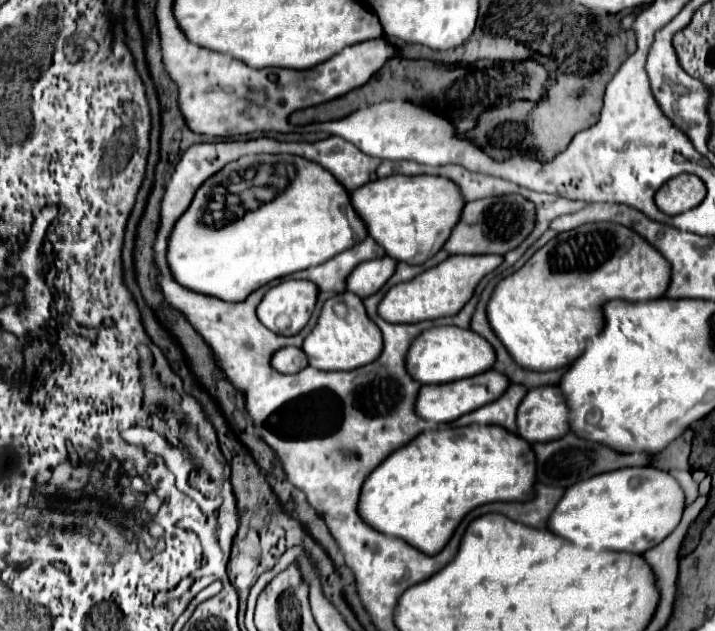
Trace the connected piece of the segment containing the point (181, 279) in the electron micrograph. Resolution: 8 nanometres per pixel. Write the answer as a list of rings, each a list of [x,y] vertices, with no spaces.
[[[286,153],[244,155],[238,161],[228,163],[196,191],[192,205],[176,221],[172,231],[168,263],[180,285],[234,303],[244,301],[252,291],[274,279],[320,265],[366,237],[366,225],[354,211],[350,193],[320,163]]]

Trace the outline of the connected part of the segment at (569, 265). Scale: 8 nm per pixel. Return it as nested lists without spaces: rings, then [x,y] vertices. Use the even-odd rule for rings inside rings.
[[[610,221],[586,223],[572,231],[560,233],[538,249],[522,269],[502,279],[488,303],[488,321],[520,367],[528,367],[532,371],[552,371],[578,359],[590,339],[604,329],[604,303],[612,299],[658,299],[670,285],[670,271],[672,267],[662,253],[644,241],[644,237],[636,235],[636,231]]]

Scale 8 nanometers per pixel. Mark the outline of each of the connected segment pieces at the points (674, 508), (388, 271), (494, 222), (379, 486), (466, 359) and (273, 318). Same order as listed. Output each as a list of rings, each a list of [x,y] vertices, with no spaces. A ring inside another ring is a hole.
[[[626,467],[572,485],[554,509],[548,529],[580,547],[644,553],[678,527],[684,507],[684,491],[668,471]]]
[[[388,257],[366,261],[354,269],[354,273],[346,281],[346,287],[348,291],[356,293],[362,299],[370,297],[394,275],[396,265],[398,265],[396,259],[388,259]]]
[[[510,193],[510,195],[502,195],[502,197],[476,199],[476,201],[466,203],[462,219],[454,227],[444,249],[450,255],[456,255],[456,253],[504,255],[506,251],[516,249],[532,233],[534,225],[536,225],[536,205],[518,193]],[[506,233],[508,233],[508,241],[506,241]]]
[[[500,425],[444,427],[420,433],[378,465],[362,487],[358,513],[370,527],[436,555],[466,513],[494,501],[530,501],[534,483],[536,453],[520,435]]]
[[[442,325],[442,327],[432,327],[414,339],[406,359],[406,367],[416,381],[428,385],[428,383],[450,383],[456,379],[474,377],[478,373],[492,369],[494,361],[496,361],[496,353],[490,347],[490,343],[484,341],[484,337],[476,335],[470,329]]]
[[[306,279],[274,285],[258,305],[258,319],[278,335],[296,335],[308,323],[318,301],[318,287]]]

